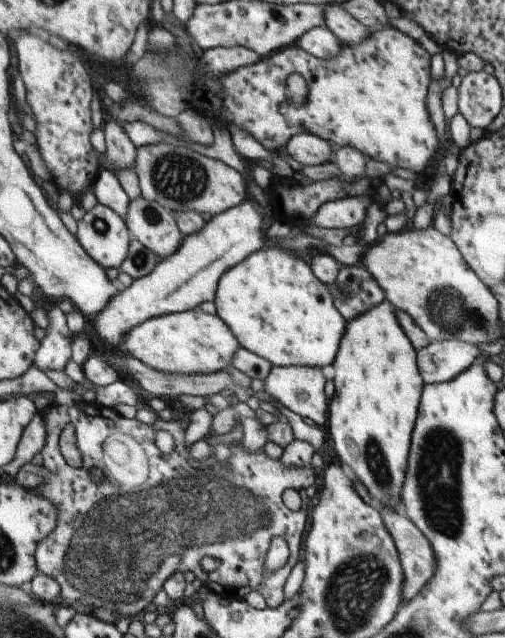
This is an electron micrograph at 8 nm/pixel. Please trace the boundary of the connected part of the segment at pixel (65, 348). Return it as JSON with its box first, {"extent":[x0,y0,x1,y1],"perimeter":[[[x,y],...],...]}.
{"extent":[34,305,72,372],"perimeter":[[[60,305],[49,310],[50,322],[45,328],[46,334],[40,340],[34,366],[40,371],[55,370],[64,372],[67,363],[72,359],[72,334],[67,325],[66,305]]]}

